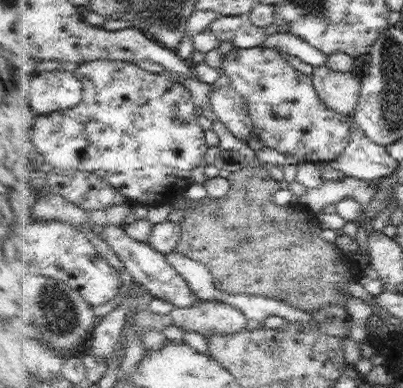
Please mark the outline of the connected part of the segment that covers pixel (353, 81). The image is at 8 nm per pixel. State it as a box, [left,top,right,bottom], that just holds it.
[314,63,363,116]

